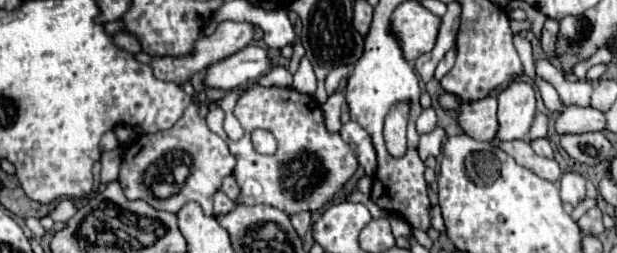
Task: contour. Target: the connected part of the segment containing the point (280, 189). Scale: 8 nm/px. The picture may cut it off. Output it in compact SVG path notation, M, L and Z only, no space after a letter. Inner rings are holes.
M255 82L243 90L233 114L245 130L243 138L237 142L229 140L223 130L225 112L221 108L213 108L207 114L207 126L227 142L231 154L237 158L237 166L233 170L233 178L241 190L237 204L269 204L289 216L303 210L313 212L331 202L359 166L349 144L345 144L339 134L331 134L325 128L323 112L313 96L301 94L293 88L263 88ZM255 128L265 128L275 134L279 148L273 156L263 156L253 150L251 132Z

